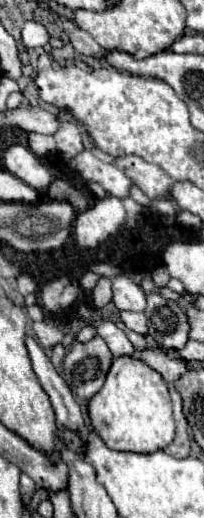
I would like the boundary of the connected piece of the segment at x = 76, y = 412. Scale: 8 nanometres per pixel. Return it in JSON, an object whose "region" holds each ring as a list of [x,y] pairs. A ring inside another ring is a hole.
{"region":[[[27,337],[27,349],[31,355],[31,363],[33,363],[33,371],[39,377],[41,387],[45,389],[45,393],[51,399],[51,405],[55,409],[57,415],[57,425],[59,427],[69,427],[69,429],[77,429],[81,433],[87,433],[87,425],[85,425],[85,417],[79,409],[79,405],[73,399],[71,389],[67,387],[67,383],[63,381],[63,377],[55,371],[55,367],[51,365],[47,353],[43,351],[43,347],[35,341],[35,337]]]}

